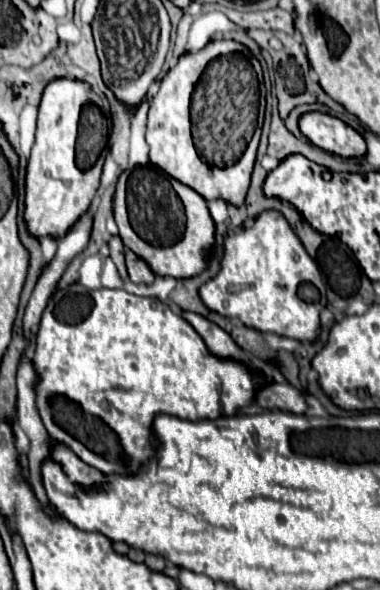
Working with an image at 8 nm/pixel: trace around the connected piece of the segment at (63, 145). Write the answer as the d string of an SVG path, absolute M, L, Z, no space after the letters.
M57 77L43 89L35 145L31 149L25 177L25 221L29 229L33 229L33 233L41 233L41 237L49 233L57 239L63 237L69 231L69 225L73 225L73 221L77 221L77 217L89 209L99 187L103 157L99 157L97 163L87 171L79 169L75 163L77 125L81 109L87 105L85 93L89 91L91 85L87 81L69 77Z

